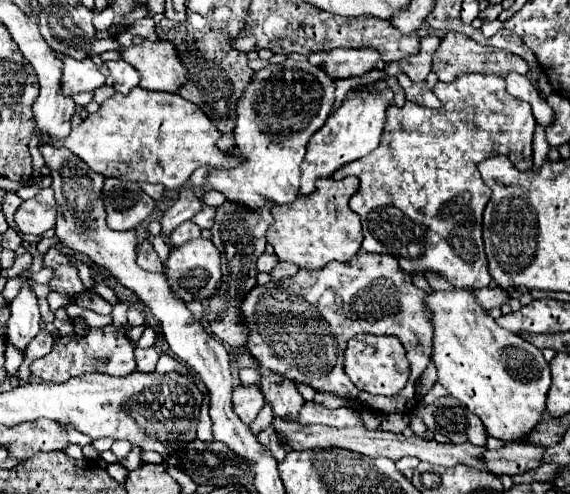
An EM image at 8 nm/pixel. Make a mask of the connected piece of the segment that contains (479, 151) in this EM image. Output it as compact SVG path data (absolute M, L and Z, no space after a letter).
M468 73L450 85L436 83L434 93L442 101L440 109L420 107L412 101L406 101L402 109L392 105L386 111L380 147L340 167L334 177L356 175L360 179L360 189L350 199L350 209L362 217L362 247L366 251L390 253L400 263L400 269L410 275L434 271L454 287L478 289L486 287L492 277L482 243L482 211L490 199L490 189L480 181L476 165L494 155L513 155L515 167L528 171L532 167L532 135L536 125L530 105L512 97L500 75Z

